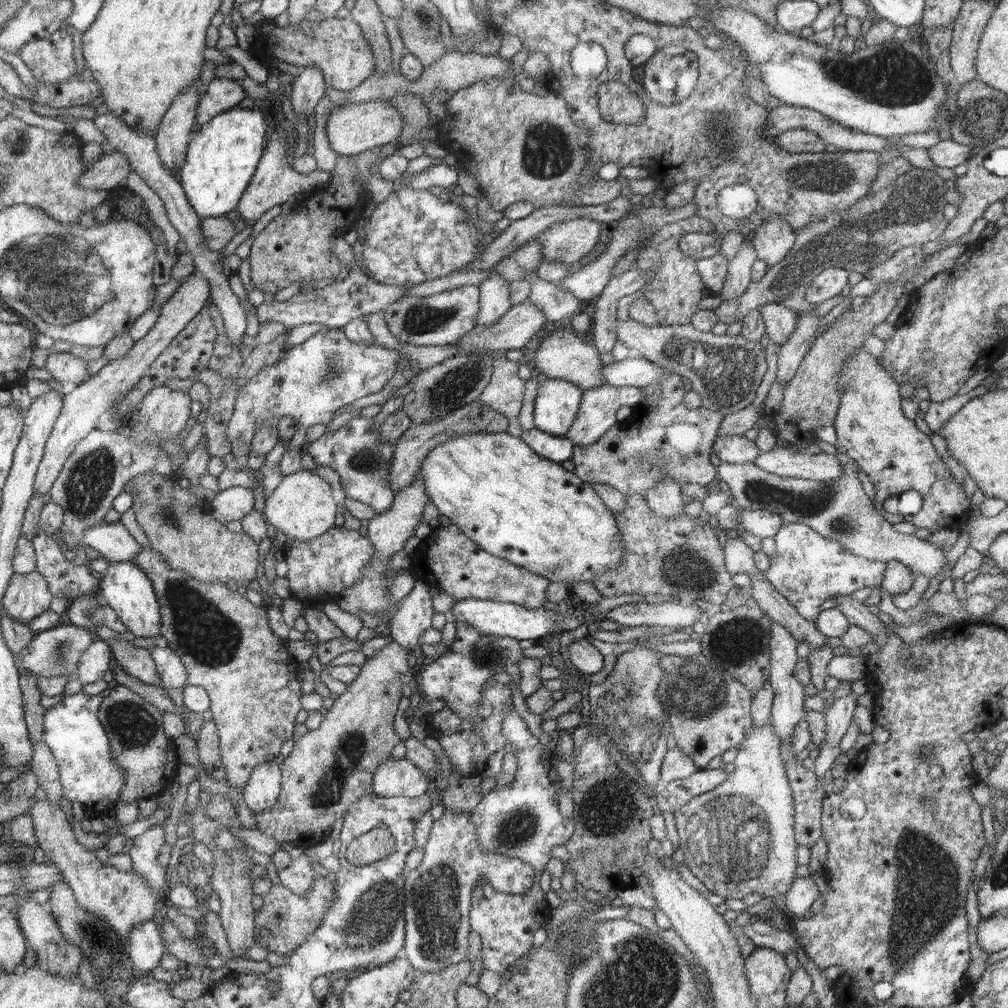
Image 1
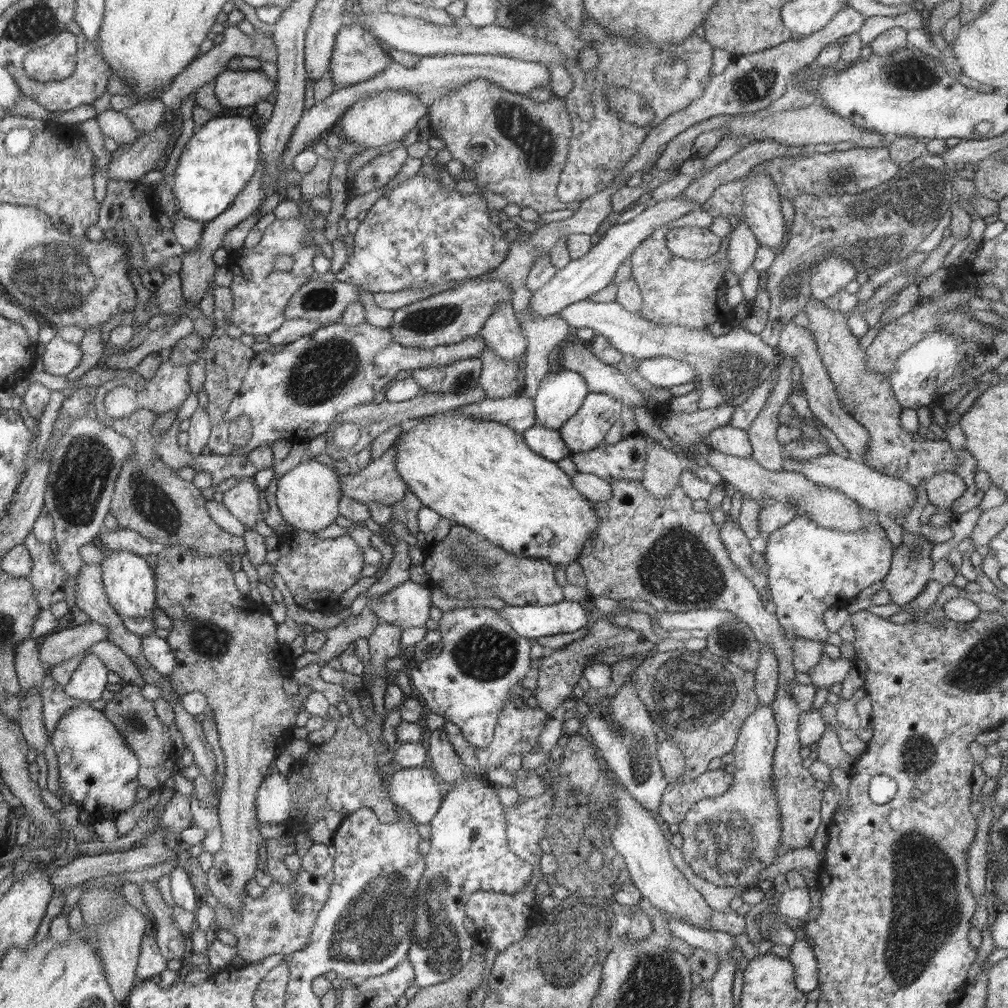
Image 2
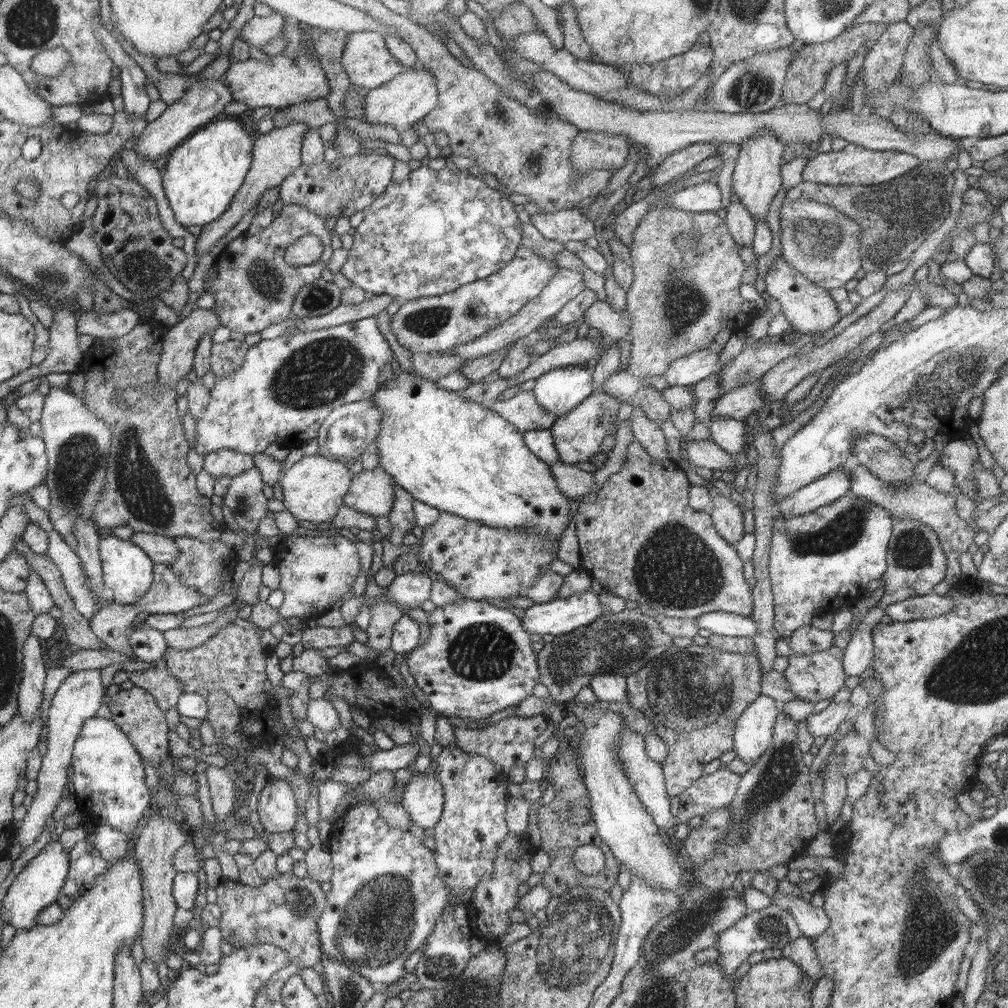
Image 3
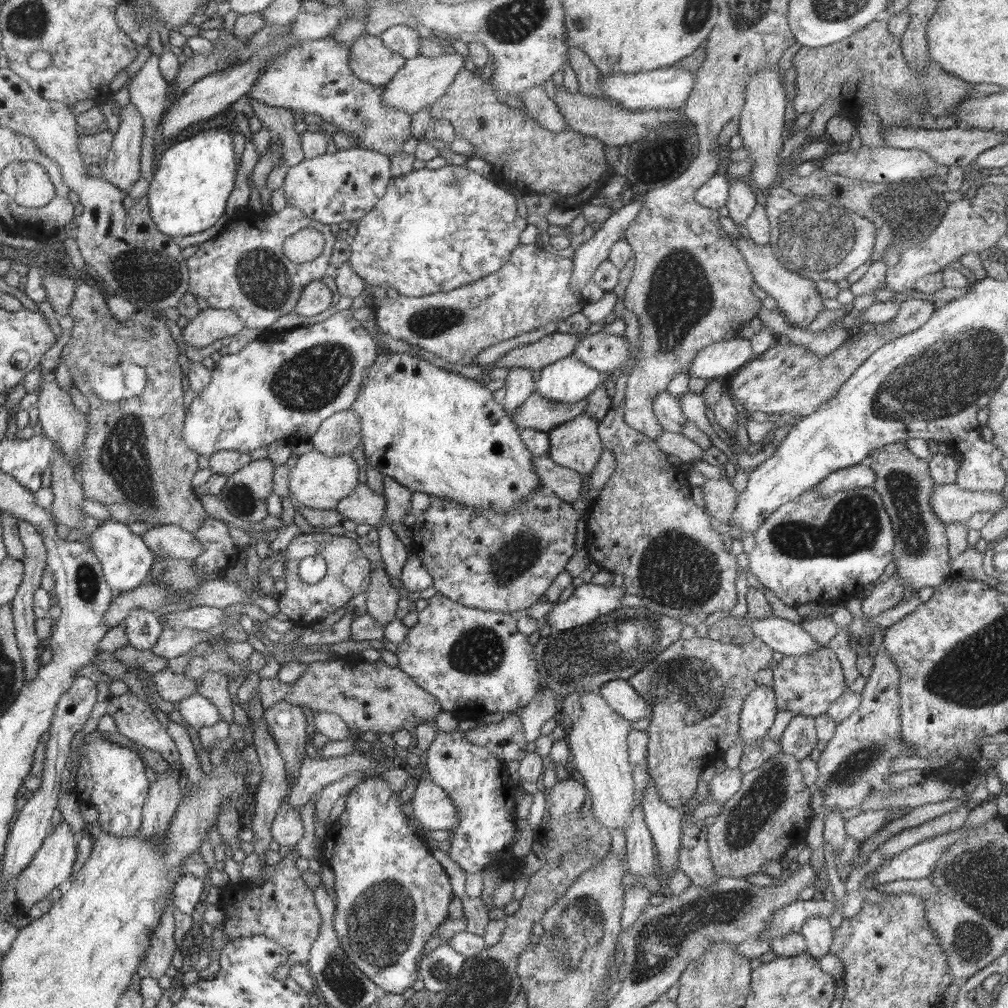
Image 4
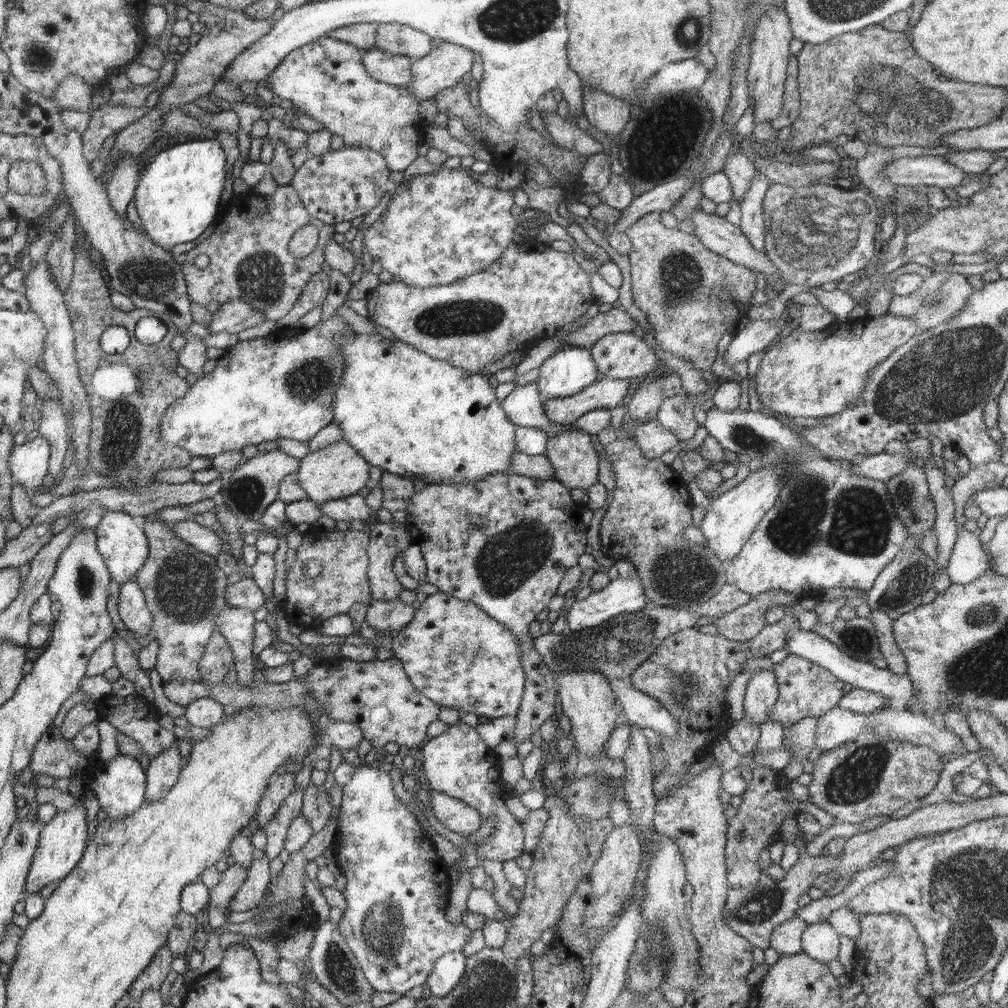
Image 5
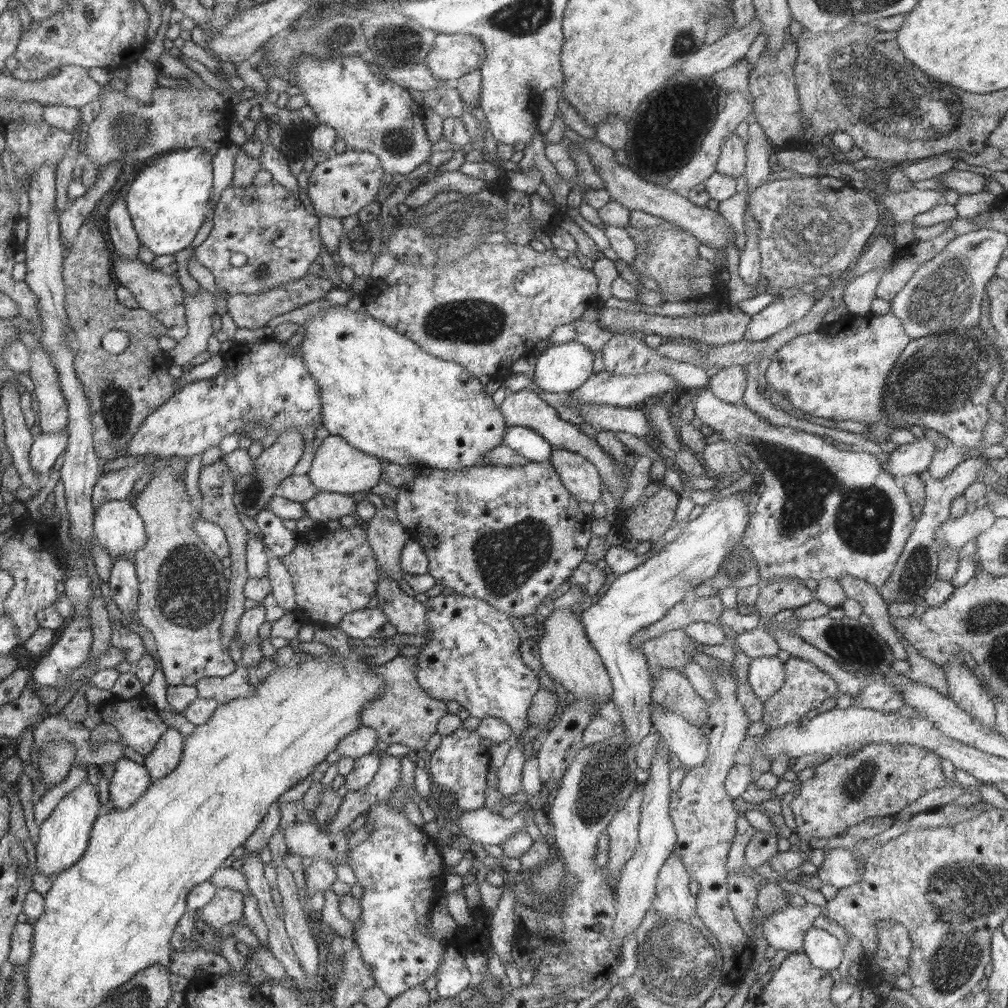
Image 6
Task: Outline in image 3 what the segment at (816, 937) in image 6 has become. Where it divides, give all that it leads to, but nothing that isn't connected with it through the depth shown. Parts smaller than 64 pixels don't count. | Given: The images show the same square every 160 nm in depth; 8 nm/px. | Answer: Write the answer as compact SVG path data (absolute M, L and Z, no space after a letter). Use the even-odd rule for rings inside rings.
M776 891L771 898L772 903L787 910L794 917L802 937L814 938L823 933L830 924L823 908L814 907L802 897L787 897L784 893Z

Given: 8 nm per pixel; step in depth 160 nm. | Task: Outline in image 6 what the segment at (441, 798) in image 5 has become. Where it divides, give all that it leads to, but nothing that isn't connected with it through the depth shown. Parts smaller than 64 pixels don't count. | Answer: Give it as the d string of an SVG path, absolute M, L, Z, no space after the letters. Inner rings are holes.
M530 806L522 807L510 819L503 818L500 813L492 813L486 807L478 810L459 810L455 820L456 831L474 842L501 846L509 836L524 830L524 817L529 810Z

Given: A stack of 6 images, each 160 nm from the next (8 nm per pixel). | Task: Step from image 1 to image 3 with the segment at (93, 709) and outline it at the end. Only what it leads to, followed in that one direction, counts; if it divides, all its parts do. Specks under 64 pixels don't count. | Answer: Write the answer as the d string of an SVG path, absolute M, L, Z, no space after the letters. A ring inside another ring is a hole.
M102 717L87 718L82 725L81 736L74 744L74 755L72 764L72 784L74 784L74 794L78 811L86 816L94 816L100 820L101 824L108 824L117 828L118 831L129 836L129 842L134 840L134 836L140 836L138 822L144 816L144 810L150 806L150 790L144 784L144 766L138 750L132 746L132 740L115 723L112 718Z

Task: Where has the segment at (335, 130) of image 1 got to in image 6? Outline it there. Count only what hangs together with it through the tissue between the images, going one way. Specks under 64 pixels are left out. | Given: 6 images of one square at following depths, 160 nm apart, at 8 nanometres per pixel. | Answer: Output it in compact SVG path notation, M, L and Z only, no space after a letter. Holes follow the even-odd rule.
M437 34L425 63L438 80L453 84L465 74L480 69L486 57L485 46L477 36Z

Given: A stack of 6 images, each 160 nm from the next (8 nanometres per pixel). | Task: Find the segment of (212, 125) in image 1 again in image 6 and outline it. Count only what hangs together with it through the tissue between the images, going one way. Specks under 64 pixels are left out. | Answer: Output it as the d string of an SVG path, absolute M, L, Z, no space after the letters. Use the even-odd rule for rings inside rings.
M188 148L158 156L152 166L146 166L137 174L124 200L131 214L137 237L154 255L174 255L192 244L194 236L204 224L206 206L212 196L212 156L204 148Z

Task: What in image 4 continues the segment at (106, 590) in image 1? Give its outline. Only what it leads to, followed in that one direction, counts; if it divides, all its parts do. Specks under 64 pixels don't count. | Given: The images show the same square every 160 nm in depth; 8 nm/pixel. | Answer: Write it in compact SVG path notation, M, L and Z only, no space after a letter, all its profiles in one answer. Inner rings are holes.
M106 520L96 527L90 534L91 550L104 567L105 581L118 591L118 594L137 589L150 577L156 556L146 546L144 539L128 529L128 524Z

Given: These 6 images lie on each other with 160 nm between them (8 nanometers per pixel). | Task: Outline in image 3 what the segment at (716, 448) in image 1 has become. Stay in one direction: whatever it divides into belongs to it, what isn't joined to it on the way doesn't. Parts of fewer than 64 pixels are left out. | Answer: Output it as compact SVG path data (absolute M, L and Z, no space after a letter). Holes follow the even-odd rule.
M714 416L708 424L710 440L714 441L722 450L735 457L742 457L748 448L744 441L744 422L734 418Z

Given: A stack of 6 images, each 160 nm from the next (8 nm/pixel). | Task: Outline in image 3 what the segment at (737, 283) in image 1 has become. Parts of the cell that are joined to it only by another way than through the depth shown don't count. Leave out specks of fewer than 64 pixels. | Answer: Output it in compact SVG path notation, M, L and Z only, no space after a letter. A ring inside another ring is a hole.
M733 199L726 214L726 228L734 237L737 246L751 246L755 239L755 225L757 222L750 211L738 200Z

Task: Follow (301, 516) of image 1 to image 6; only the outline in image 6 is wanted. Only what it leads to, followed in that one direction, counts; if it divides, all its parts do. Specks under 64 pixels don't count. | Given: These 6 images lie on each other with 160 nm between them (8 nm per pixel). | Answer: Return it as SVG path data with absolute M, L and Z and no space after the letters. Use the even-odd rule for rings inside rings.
M341 436L326 437L313 455L307 475L319 492L336 492L343 495L351 495L355 492L365 493L378 484L384 472L380 468L380 458L350 446L350 443Z

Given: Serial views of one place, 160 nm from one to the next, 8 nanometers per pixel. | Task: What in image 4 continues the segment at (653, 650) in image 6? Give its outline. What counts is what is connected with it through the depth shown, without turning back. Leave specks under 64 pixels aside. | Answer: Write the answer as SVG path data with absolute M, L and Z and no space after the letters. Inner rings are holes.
M709 637L680 638L627 681L651 708L646 762L667 805L681 808L693 801L700 772L736 744L743 702L759 686L756 674L769 669L773 652L758 638L748 645L726 645Z

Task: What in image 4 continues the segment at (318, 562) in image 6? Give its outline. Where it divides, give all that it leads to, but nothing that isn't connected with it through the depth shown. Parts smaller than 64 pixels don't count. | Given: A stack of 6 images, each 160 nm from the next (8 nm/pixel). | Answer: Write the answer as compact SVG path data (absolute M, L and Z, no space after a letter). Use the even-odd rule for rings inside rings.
M302 533L295 536L292 542L285 548L286 556L283 558L283 577L286 582L286 590L280 595L278 605L280 612L286 614L295 625L312 625L312 622L328 614L332 614L348 603L352 596L369 589L372 563L362 549L356 544L357 539L346 535L330 533ZM308 556L322 556L327 564L324 578L316 584L304 583L299 577L298 567L300 561Z

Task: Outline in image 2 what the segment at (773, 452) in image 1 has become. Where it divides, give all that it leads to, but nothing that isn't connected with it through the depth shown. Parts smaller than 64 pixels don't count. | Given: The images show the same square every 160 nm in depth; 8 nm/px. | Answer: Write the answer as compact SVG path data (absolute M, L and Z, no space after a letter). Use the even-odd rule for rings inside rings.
M785 452L783 470L802 473L817 485L843 492L846 496L859 502L864 508L874 512L883 512L898 523L904 522L905 516L911 511L916 500L916 487L902 481L901 478L876 472L874 468L866 466L863 461L858 462L853 457L845 458L829 452L807 461L799 461L786 456Z

